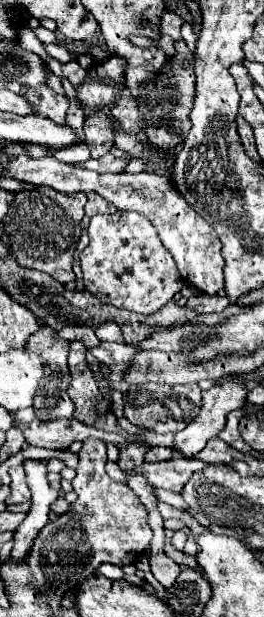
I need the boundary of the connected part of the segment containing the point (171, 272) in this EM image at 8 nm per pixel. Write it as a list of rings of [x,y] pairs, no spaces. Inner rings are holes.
[[[116,211],[112,215],[94,215],[88,227],[90,245],[82,251],[80,267],[84,287],[114,307],[142,315],[156,313],[184,285],[174,259],[162,247],[156,229],[146,217],[132,211]]]

